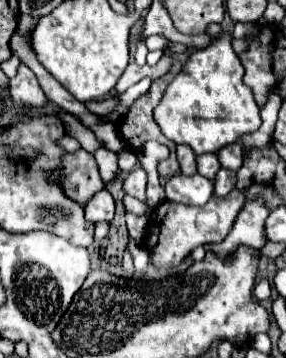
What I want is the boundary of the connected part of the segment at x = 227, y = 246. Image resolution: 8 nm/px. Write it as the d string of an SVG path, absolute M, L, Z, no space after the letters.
M262 197L246 199L242 213L238 213L234 227L230 229L226 239L220 245L206 245L206 249L214 249L214 253L220 257L232 253L238 245L250 245L262 249L266 245L264 223L268 215L270 207L266 207L266 201Z

